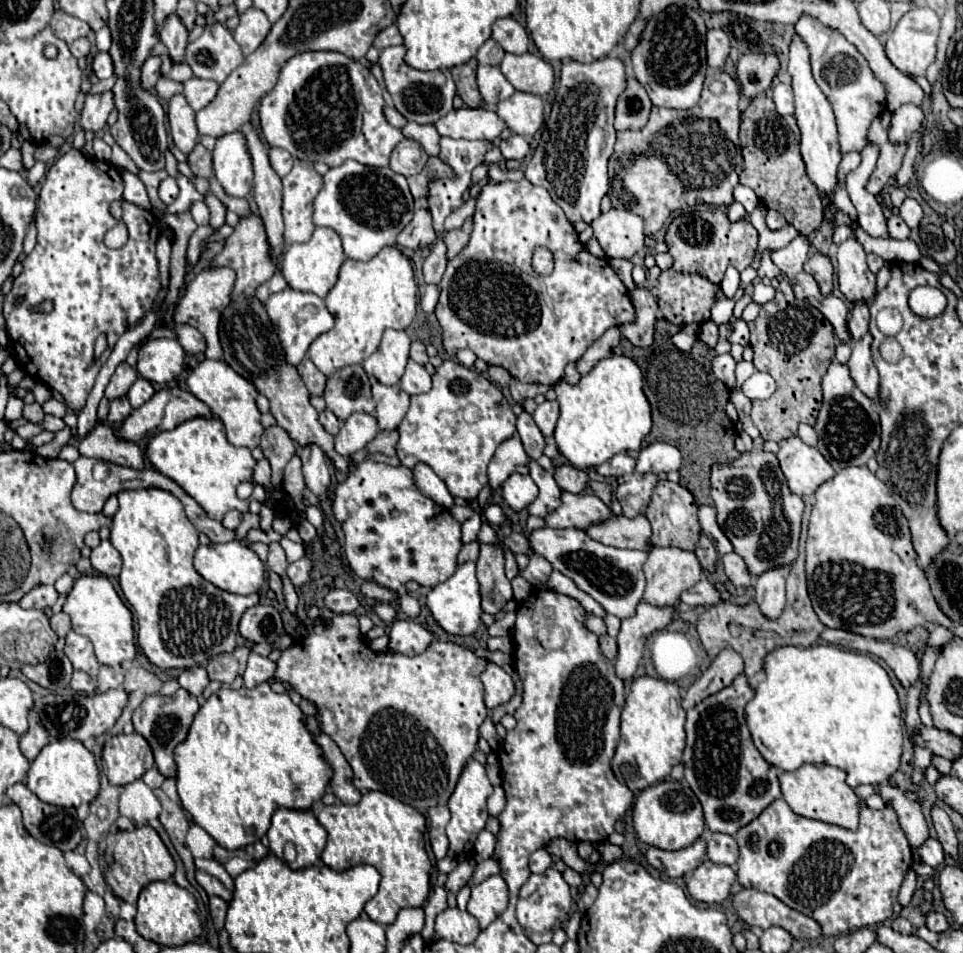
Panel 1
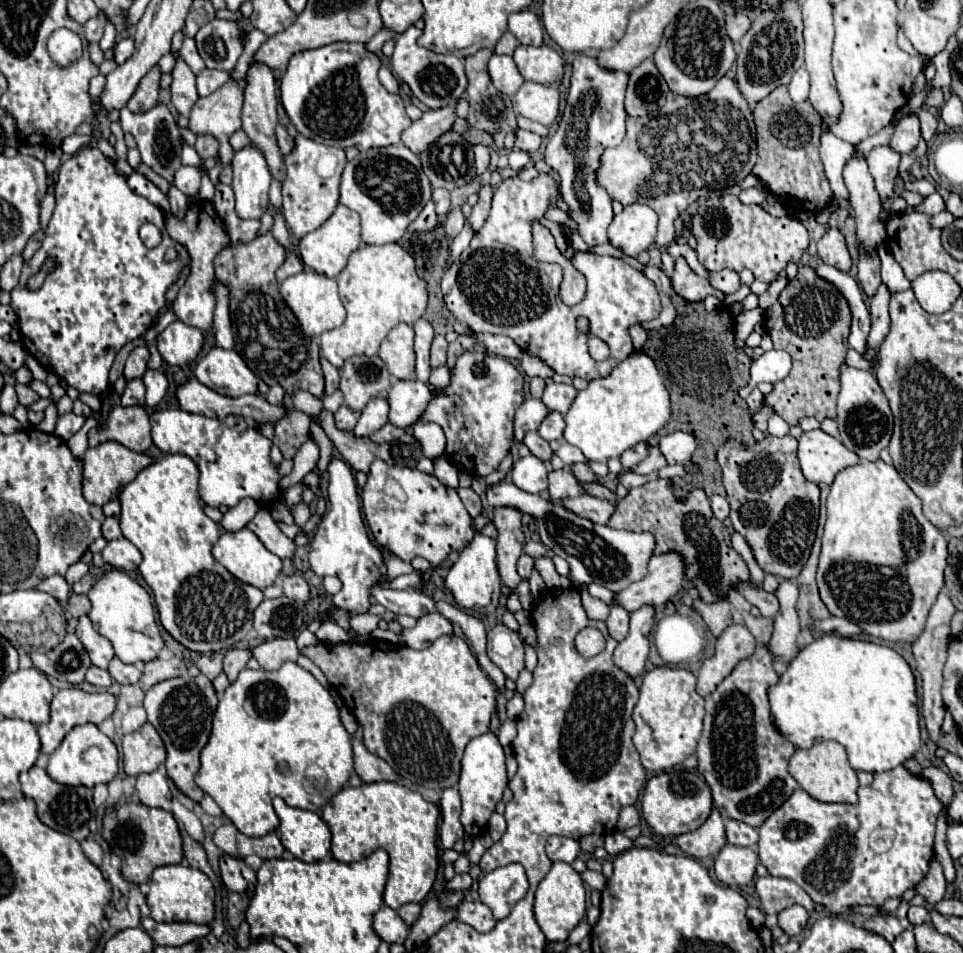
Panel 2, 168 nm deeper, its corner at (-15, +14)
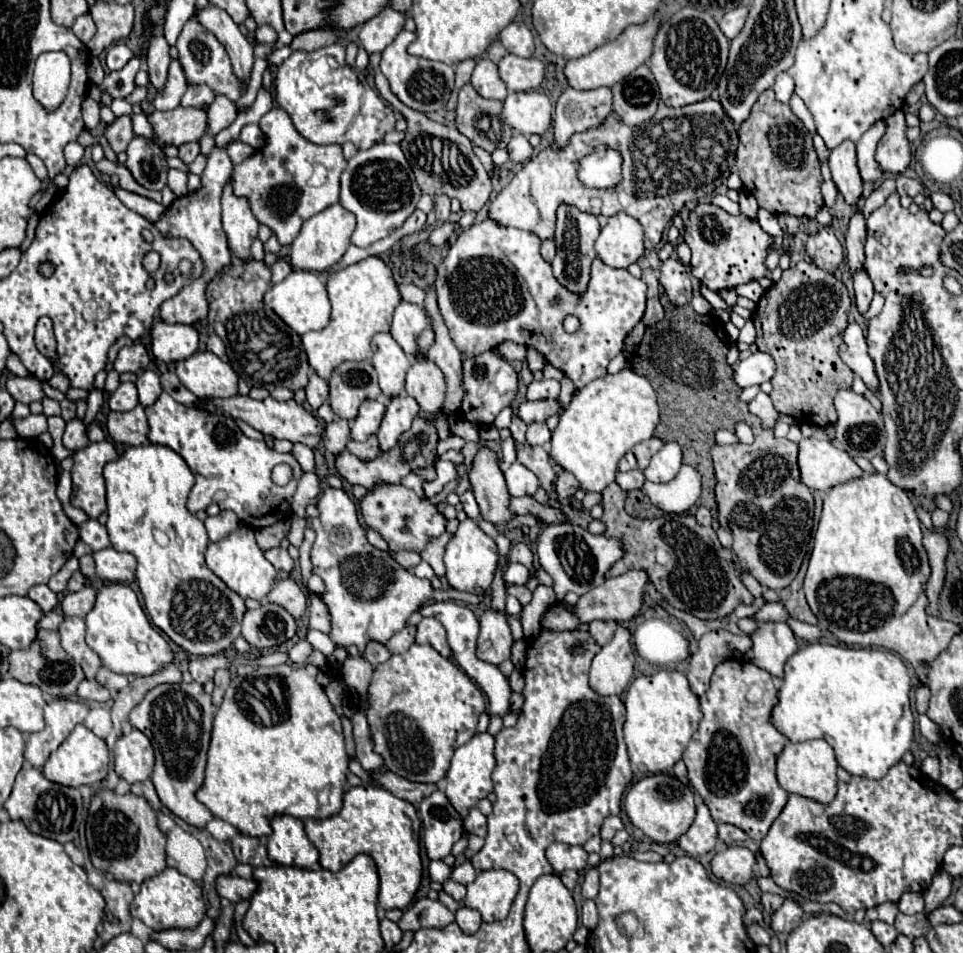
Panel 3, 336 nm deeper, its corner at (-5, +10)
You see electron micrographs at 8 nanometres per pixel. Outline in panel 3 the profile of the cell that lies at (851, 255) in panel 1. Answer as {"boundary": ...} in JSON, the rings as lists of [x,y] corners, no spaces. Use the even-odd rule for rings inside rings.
{"boundary":[[[842,141],[830,151],[828,165],[838,191],[844,195],[846,203],[854,205],[862,195],[862,177],[856,165],[856,145],[852,141]]]}

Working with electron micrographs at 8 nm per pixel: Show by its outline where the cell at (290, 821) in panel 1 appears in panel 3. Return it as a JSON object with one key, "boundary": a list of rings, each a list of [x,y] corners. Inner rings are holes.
{"boundary":[[[280,815],[272,821],[272,835],[268,837],[268,857],[278,865],[290,865],[290,867],[302,867],[310,869],[318,863],[318,849],[310,843],[304,831],[304,823],[290,815]]]}

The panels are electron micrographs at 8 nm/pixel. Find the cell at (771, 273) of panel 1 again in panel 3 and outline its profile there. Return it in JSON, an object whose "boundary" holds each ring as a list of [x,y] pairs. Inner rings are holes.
{"boundary":[[[700,203],[688,215],[684,225],[684,241],[692,249],[692,275],[712,291],[738,287],[748,281],[758,281],[766,275],[764,259],[768,255],[766,247],[772,239],[762,231],[756,219],[748,219],[746,215],[730,215],[720,207]]]}

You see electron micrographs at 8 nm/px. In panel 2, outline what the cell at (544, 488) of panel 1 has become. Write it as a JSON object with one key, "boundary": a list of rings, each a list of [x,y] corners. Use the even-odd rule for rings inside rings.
{"boundary":[[[528,433],[524,437],[524,445],[528,445],[530,453],[536,455],[538,459],[542,459],[542,461],[550,461],[554,457],[554,451],[550,449],[548,441],[544,441],[538,433]]]}

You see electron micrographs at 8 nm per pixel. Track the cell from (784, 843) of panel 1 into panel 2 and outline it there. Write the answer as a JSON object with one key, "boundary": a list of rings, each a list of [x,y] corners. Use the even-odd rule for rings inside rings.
{"boundary":[[[902,765],[886,773],[876,773],[872,785],[858,789],[856,805],[820,803],[804,789],[796,789],[790,799],[760,825],[758,857],[772,877],[796,881],[814,903],[824,905],[830,913],[852,915],[852,909],[858,905],[882,905],[888,897],[900,897],[906,889],[922,881],[934,853],[934,831],[940,811],[942,803],[936,799],[932,785],[908,773]]]}

